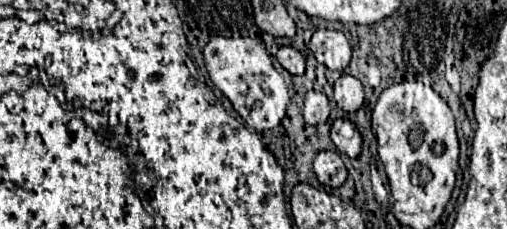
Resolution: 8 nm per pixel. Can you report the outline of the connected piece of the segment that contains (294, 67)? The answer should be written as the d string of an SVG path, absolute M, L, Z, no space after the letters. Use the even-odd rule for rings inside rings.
M284 45L284 47L278 49L276 59L280 61L280 65L288 73L292 73L292 75L302 75L304 73L304 57L302 57L302 53L298 49Z

